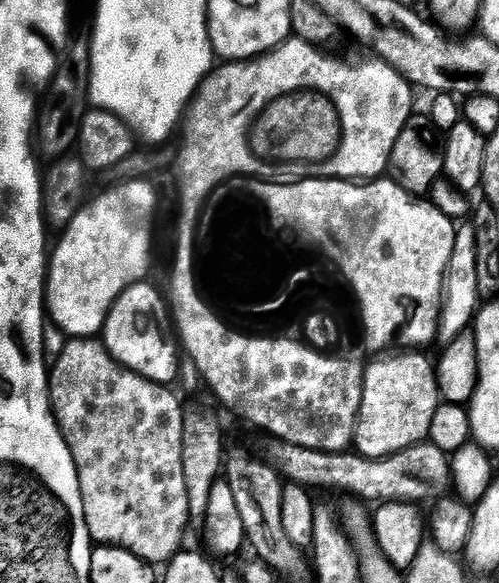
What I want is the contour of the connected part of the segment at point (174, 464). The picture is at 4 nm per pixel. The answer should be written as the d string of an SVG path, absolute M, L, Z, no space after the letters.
M75 337L64 342L57 362L52 362L47 373L47 401L53 410L55 424L61 428L61 439L67 443L69 457L75 459L77 468L77 487L83 499L83 515L85 516L85 532L98 546L115 545L118 549L126 549L148 561L154 567L164 566L182 552L181 540L185 537L185 528L190 528L189 503L187 486L183 477L183 431L186 410L181 409L181 401L172 392L170 386L160 385L140 377L135 371L124 369L100 340L92 337Z

